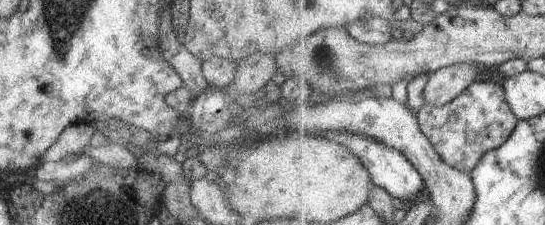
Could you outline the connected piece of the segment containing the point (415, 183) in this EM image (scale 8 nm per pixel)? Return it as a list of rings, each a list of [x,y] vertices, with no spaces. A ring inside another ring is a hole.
[[[328,132],[321,135],[349,147],[366,164],[366,167],[369,168],[375,185],[387,189],[394,197],[398,197],[404,201],[406,205],[410,205],[423,195],[425,177],[402,150],[390,147],[386,142],[382,143],[369,136],[352,132]]]

